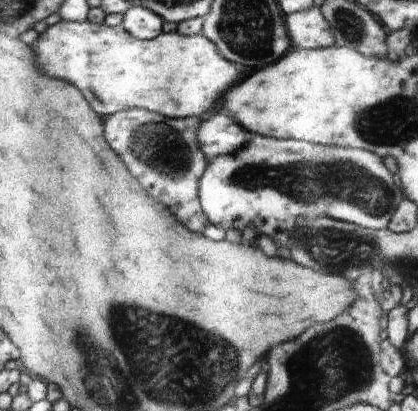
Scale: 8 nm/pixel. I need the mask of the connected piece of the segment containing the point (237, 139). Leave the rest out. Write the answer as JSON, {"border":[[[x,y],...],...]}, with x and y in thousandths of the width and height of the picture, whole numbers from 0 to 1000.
{"border":[[[512,277],[483,297],[483,326],[474,331],[483,336],[483,365],[493,365],[493,380],[517,384],[574,365],[589,321],[541,277]]]}

